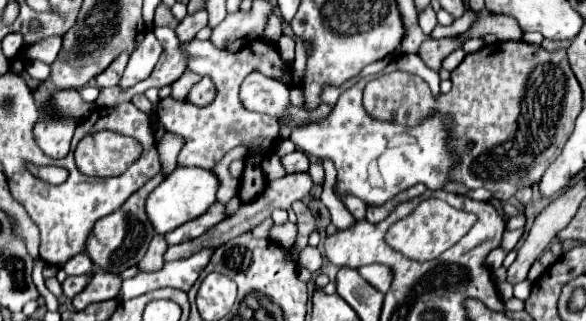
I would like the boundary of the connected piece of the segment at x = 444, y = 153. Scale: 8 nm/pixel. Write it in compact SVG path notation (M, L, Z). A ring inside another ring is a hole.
M364 77L358 81L354 87L344 91L332 109L332 113L320 121L308 121L302 125L292 125L290 121L282 121L282 125L290 127L290 141L302 149L306 155L314 155L320 161L330 159L336 167L336 183L334 183L334 193L338 199L344 195L352 195L362 199L370 207L380 207L392 197L396 197L400 191L406 191L414 187L416 183L424 183L430 191L444 189L448 181L452 181L452 171L454 165L460 161L456 151L448 145L450 139L449 117L440 112L434 112L432 115L424 118L419 125L407 127L389 121L380 121L366 115L366 109L362 102L364 87L372 77Z

